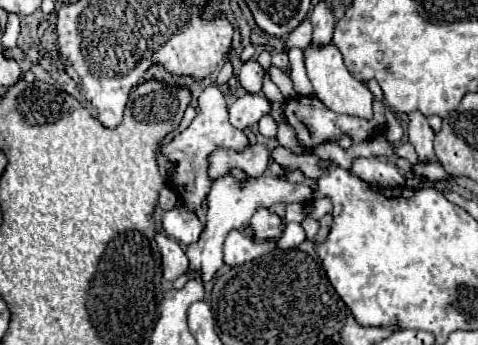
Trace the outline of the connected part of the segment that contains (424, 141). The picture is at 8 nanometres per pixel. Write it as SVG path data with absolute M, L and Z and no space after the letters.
M409 112L409 126L407 126L407 136L409 142L415 146L417 154L421 160L433 160L435 150L433 150L433 138L435 132L429 126L427 118L421 112Z

